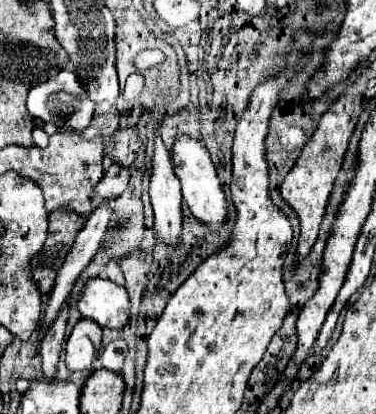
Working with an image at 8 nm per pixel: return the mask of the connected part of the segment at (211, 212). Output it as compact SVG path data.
M178 135L174 143L174 173L182 185L182 197L184 203L188 205L190 213L204 223L208 229L218 231L226 219L228 219L228 203L224 197L224 191L220 187L220 181L216 177L216 167L210 159L210 153L206 151L204 143L194 141L186 135Z

